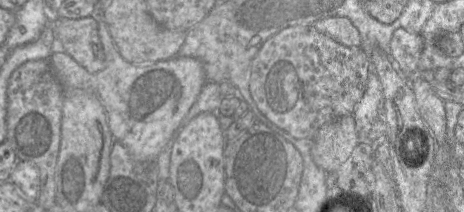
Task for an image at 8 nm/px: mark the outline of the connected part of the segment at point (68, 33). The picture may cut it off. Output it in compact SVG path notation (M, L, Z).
M93 17L56 18L49 24L56 38L55 51L66 52L91 74L104 70L105 54Z

